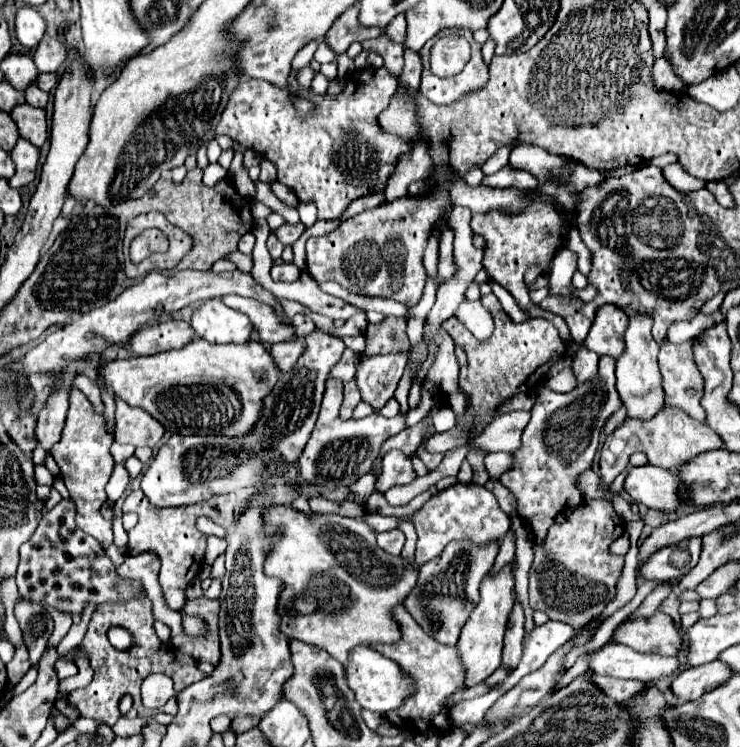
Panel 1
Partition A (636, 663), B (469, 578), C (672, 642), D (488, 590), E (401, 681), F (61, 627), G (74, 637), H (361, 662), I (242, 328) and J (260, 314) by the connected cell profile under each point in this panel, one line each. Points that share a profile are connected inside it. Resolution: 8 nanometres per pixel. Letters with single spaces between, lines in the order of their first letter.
A
B
C
D
E H
F
G
I
J

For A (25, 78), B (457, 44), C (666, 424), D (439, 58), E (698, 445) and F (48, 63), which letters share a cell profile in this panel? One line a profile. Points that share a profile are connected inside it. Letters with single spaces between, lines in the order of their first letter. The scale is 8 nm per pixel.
A
B D
C E
F

